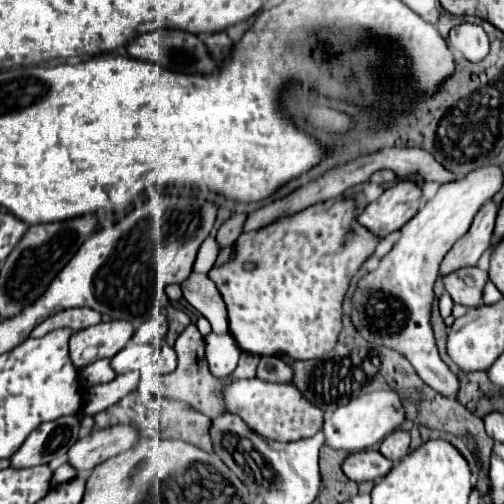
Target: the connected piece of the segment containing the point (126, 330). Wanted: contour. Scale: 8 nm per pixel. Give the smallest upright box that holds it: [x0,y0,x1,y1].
[69,321,133,367]

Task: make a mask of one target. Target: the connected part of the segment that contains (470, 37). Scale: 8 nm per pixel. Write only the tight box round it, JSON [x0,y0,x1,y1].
[449,23,489,61]

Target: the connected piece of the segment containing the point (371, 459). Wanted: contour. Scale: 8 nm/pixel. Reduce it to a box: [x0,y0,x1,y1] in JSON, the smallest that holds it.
[343,451,393,481]

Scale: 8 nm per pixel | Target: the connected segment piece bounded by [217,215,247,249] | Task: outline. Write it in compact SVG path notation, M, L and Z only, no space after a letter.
M235 215L235 217L231 217L229 221L225 221L221 225L221 229L217 231L217 243L219 243L221 249L231 247L237 241L237 237L241 235L241 227L243 227L245 217L247 215Z

